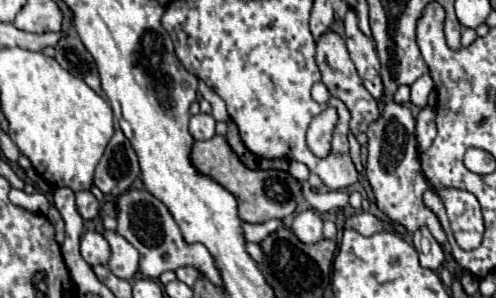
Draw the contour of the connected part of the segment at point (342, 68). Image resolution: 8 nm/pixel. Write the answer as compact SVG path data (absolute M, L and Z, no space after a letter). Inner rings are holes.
M326 31L318 37L316 41L316 63L320 67L320 73L322 73L322 83L328 87L330 95L332 97L338 97L350 111L350 131L354 135L362 133L368 129L368 123L376 121L380 111L378 111L378 103L376 99L366 91L366 87L362 85L362 79L358 77L356 73L356 67L348 55L348 49L346 49L346 43L344 39L334 33L334 31Z

